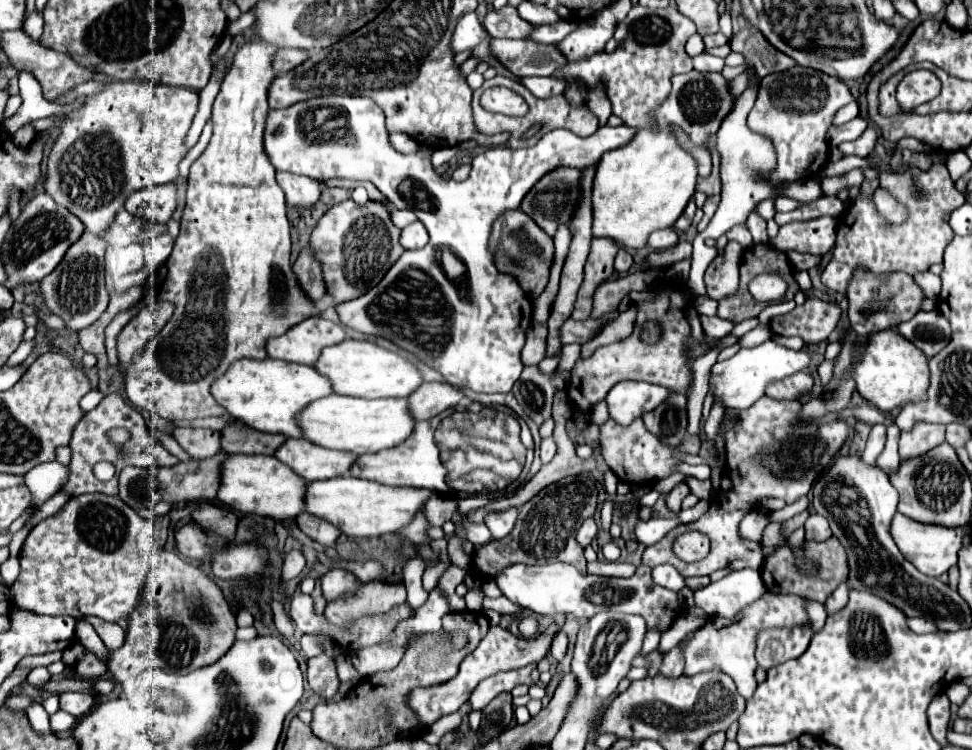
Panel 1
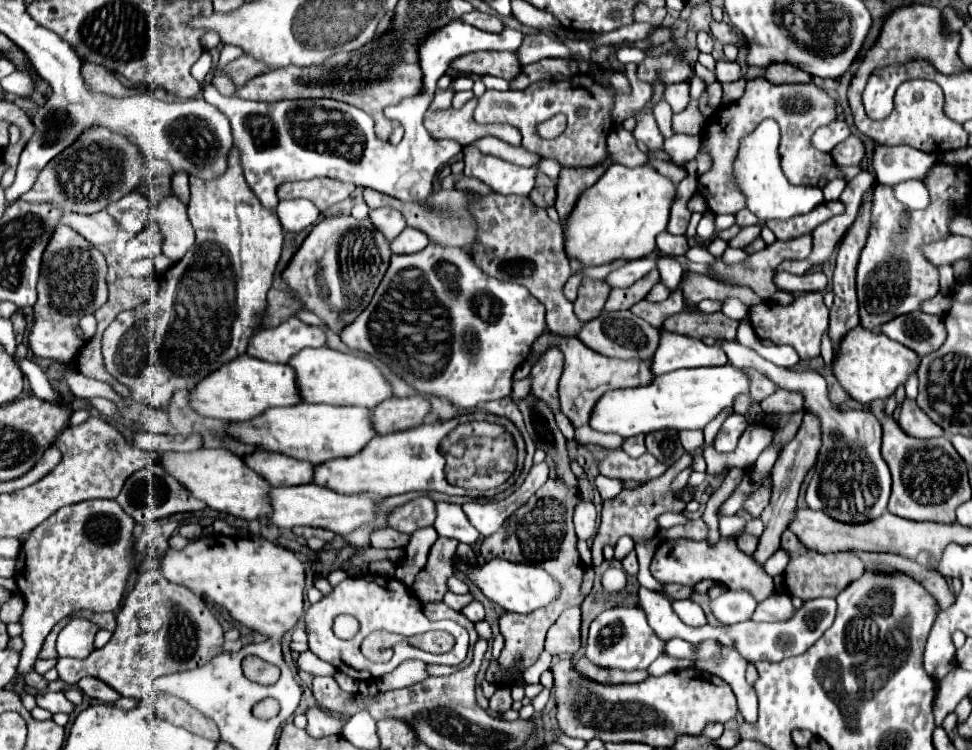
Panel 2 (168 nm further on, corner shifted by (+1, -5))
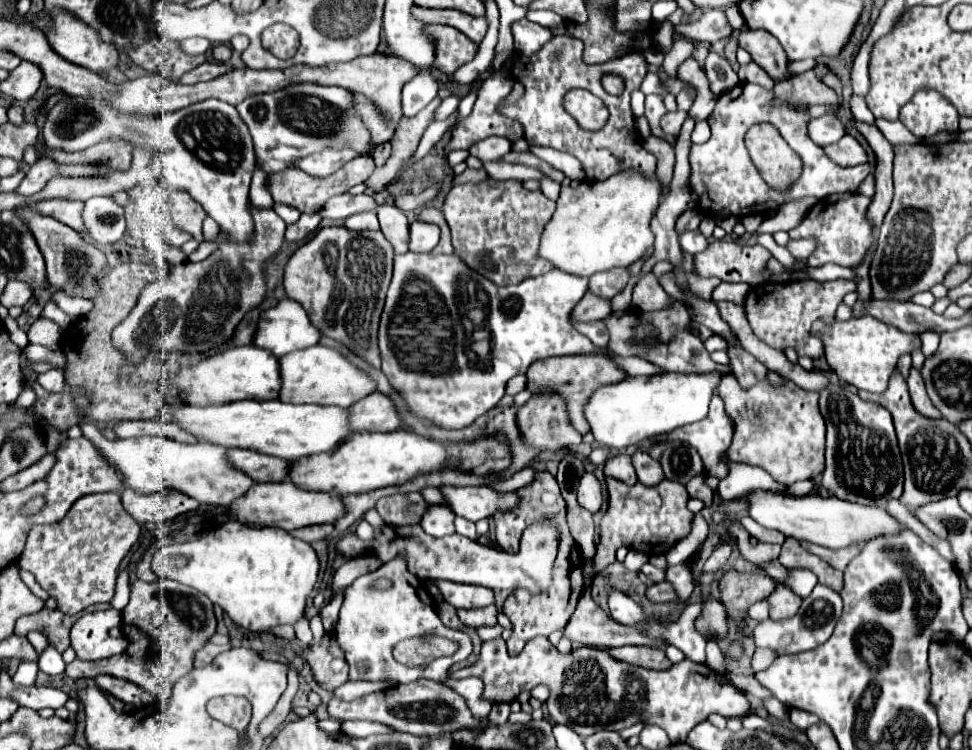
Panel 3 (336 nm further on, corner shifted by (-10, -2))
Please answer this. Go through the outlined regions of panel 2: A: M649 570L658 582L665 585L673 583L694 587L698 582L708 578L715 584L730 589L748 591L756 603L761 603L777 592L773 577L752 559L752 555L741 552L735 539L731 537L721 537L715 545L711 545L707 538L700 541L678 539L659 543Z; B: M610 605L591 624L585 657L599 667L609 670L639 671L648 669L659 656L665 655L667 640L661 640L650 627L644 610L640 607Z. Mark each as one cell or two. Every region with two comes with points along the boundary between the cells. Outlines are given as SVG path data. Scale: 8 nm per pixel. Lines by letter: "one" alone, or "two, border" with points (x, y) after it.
A: one
B: one

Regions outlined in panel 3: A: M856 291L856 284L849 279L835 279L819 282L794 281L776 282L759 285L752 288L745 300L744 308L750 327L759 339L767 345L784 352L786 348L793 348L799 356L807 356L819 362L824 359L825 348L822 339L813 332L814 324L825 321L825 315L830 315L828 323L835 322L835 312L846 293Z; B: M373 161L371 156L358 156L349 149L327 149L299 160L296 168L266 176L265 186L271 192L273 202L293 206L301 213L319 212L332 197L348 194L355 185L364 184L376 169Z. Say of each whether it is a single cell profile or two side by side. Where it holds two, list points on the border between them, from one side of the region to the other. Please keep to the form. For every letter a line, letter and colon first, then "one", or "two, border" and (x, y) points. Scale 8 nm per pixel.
A: one
B: two, border (357, 156), (326, 176), (315, 176), (298, 167), (296, 168)

